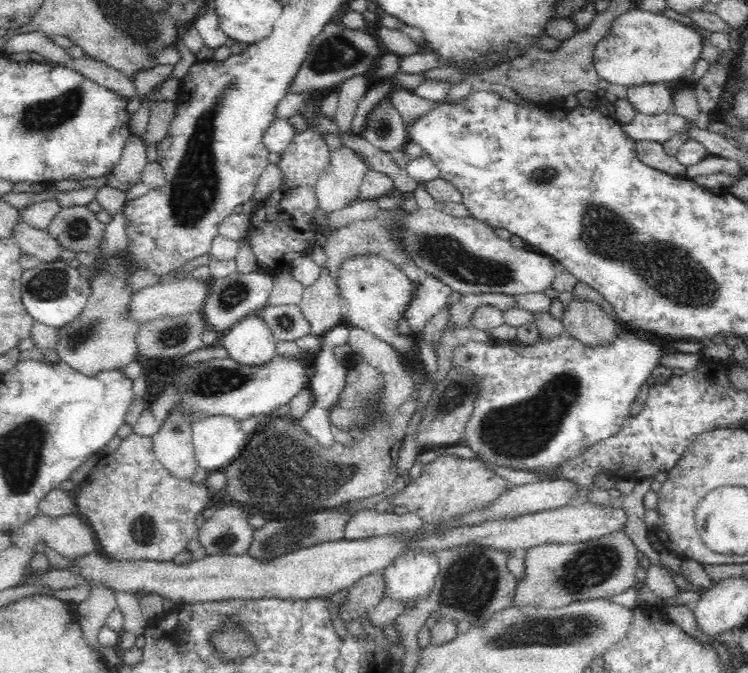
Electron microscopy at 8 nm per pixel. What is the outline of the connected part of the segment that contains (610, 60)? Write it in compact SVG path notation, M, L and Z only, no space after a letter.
M632 5L629 11L613 22L611 30L594 44L594 50L591 51L592 60L596 63L599 76L610 83L630 86L630 84L642 82L682 80L700 59L700 54L704 52L704 46L706 46L704 40L710 40L708 36L710 36L710 32L704 28L696 28L694 24L684 24L680 20Z

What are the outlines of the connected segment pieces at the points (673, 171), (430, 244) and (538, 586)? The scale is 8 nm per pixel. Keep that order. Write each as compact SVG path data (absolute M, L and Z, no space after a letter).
M640 140L636 143L636 152L638 152L638 158L650 167L662 170L662 172L674 177L687 177L688 166L680 163L676 156L666 154L666 147L663 143L653 140Z
M418 183L414 197L418 209L406 220L405 242L412 255L413 261L425 272L436 274L444 283L450 283L454 291L461 295L467 293L496 292L506 295L523 295L527 293L544 292L547 287L554 286L555 276L554 260L529 246L517 248L513 239L503 240L495 234L494 228L481 220L472 217L456 218L445 214L440 206L436 205L430 192L427 191L426 183Z
M622 528L616 532L605 534L600 538L590 538L586 542L548 542L532 547L525 552L525 577L518 580L516 603L541 603L545 606L564 606L575 601L576 594L582 594L582 599L598 599L604 595L618 595L633 586L634 573L639 565L639 548L632 538Z

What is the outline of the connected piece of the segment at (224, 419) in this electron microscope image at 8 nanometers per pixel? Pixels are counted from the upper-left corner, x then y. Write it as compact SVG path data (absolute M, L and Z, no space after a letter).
M232 414L209 415L192 423L197 464L210 471L238 458L248 436Z

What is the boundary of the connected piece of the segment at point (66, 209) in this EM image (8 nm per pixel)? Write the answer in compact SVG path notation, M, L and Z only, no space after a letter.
M74 204L62 207L47 231L59 240L62 248L86 251L104 237L105 228L88 204Z

